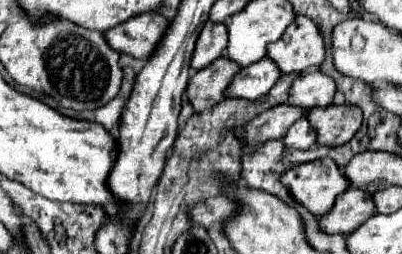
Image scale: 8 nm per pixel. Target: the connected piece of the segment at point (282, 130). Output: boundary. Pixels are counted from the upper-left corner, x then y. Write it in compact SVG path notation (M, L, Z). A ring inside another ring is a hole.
M280 104L276 108L270 108L266 112L262 112L260 116L256 116L252 120L252 124L246 124L242 128L238 128L238 136L246 142L246 154L254 152L254 148L258 148L258 144L262 144L262 140L272 140L272 138L284 138L288 128L304 118L306 110L292 106L292 104Z

